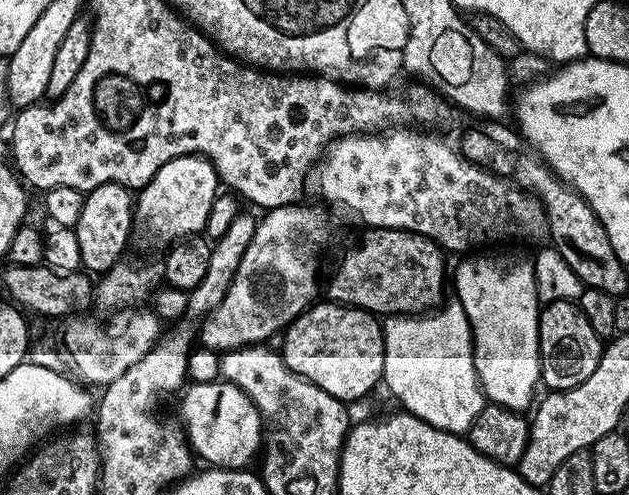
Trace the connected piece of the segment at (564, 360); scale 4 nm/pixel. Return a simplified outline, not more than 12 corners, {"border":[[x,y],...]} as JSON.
{"border":[[569,299],[539,312],[542,386],[573,389],[605,343]]}

